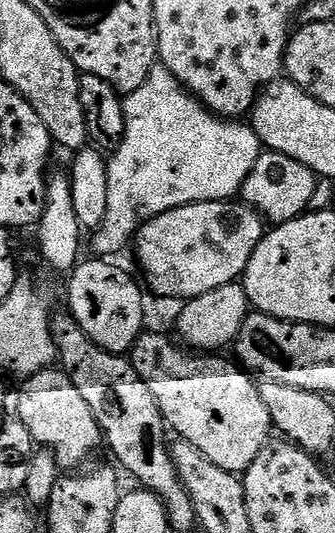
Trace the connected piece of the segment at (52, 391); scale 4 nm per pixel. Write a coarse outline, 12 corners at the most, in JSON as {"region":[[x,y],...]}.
{"region":[[40,371],[17,391],[16,422],[62,472],[103,443],[69,374]]}

